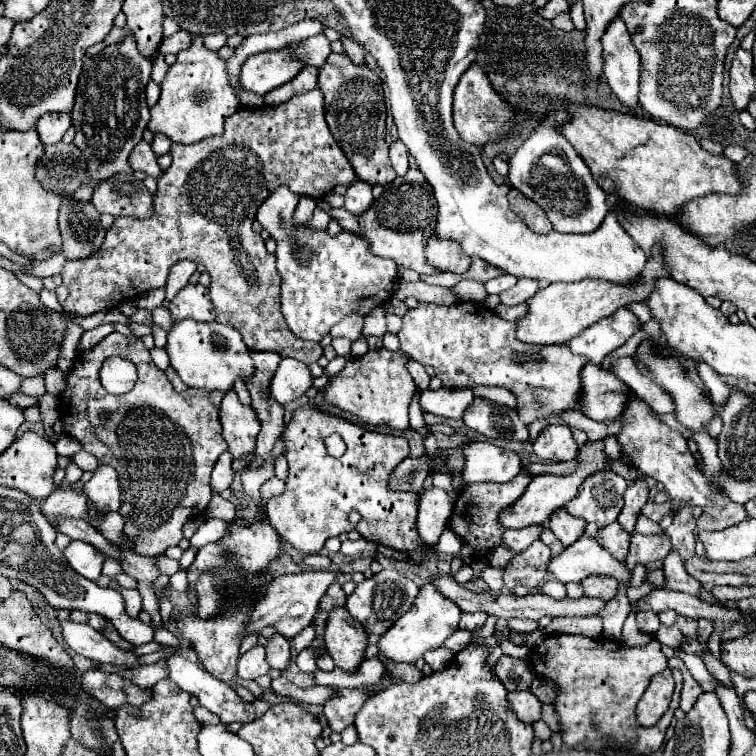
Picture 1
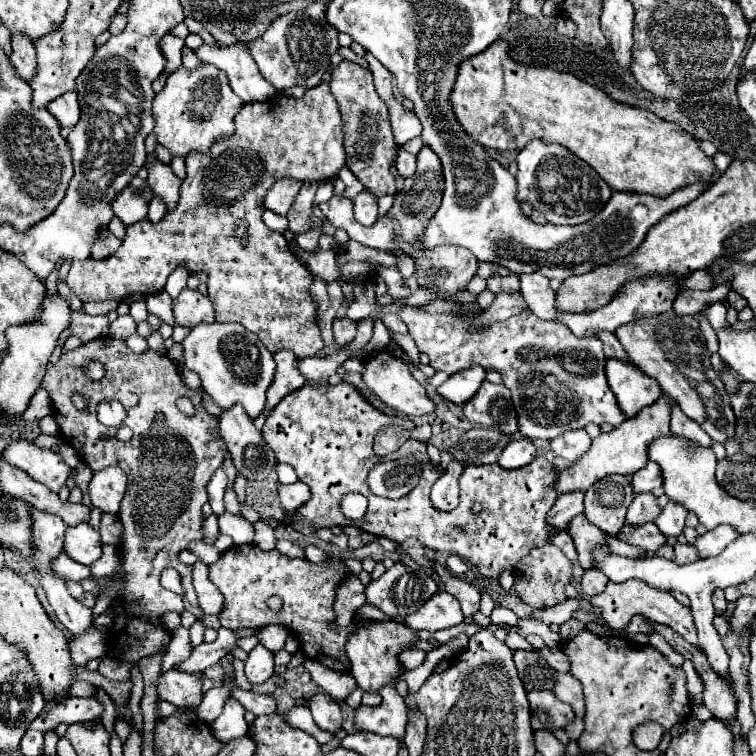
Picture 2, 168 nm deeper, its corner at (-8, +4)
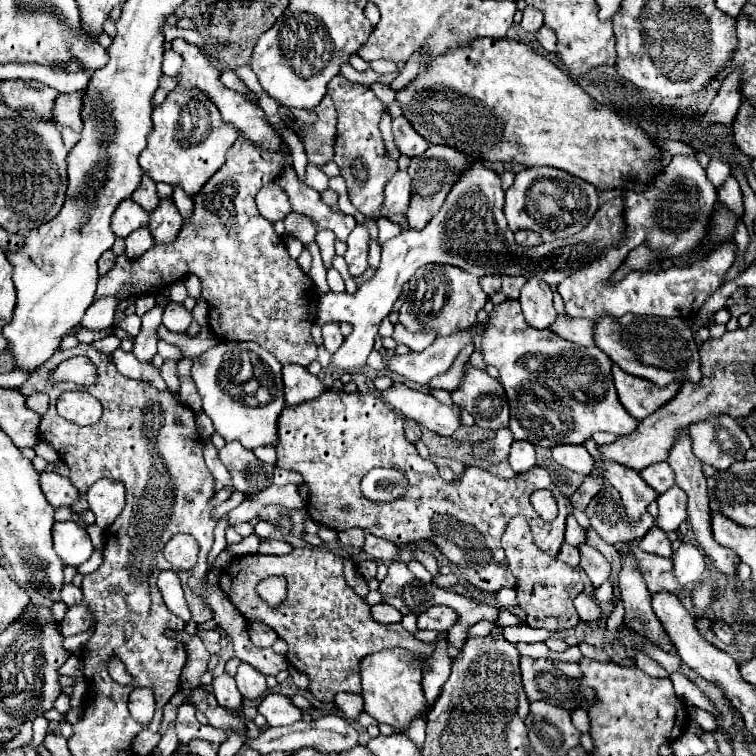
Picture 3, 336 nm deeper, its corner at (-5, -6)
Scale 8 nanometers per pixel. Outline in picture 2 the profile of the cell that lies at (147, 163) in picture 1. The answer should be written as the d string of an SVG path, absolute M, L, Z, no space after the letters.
M147 154L145 166L149 170L149 186L153 188L153 192L157 196L161 196L167 204L167 210L173 210L173 206L179 200L179 186L181 180L175 176L175 172L171 170L169 164L159 162L159 158L155 158L153 154Z

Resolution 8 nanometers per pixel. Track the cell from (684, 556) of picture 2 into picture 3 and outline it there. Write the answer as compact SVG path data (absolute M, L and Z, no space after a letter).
M632 546L630 554L636 558L636 566L642 572L642 576L646 580L646 588L652 594L660 592L660 590L670 590L670 592L678 594L680 584L676 584L676 578L672 576L672 560L670 558L642 552L638 546Z

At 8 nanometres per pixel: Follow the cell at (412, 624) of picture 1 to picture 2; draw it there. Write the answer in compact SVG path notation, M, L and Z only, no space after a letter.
M435 592L415 614L405 618L405 624L413 630L429 630L437 632L443 628L451 628L463 622L463 612L459 602L449 592Z

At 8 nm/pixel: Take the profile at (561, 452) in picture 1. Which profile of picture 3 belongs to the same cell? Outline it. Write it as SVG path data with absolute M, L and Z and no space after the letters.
M572 444L556 446L556 448L552 448L552 456L560 466L564 466L572 472L584 474L584 476L588 476L594 470L594 460L582 444L580 446L572 446Z

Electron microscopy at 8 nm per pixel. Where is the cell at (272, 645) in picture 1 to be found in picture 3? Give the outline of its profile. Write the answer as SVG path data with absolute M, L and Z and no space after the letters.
M248 622L248 634L250 634L250 640L260 648L272 646L274 640L278 638L276 632L264 622Z

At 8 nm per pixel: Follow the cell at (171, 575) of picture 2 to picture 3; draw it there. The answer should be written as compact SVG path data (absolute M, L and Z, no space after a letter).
M162 572L158 578L158 588L164 596L168 610L172 614L176 614L178 618L182 618L184 622L190 622L192 616L190 616L190 610L184 600L184 592L182 592L182 584L180 584L178 574L176 572Z

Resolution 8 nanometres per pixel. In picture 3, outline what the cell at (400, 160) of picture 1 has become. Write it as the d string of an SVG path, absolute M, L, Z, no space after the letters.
M396 172L396 176L384 188L384 204L380 216L386 218L390 214L406 214L410 204L410 176L408 172Z

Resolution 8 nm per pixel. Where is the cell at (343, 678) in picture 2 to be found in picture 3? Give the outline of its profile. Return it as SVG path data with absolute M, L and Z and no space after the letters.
M338 692L334 696L334 704L344 712L348 720L358 720L358 716L364 712L364 698L358 694L346 694Z

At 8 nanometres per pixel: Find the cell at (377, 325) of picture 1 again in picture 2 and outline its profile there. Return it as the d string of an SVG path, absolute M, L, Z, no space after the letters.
M405 306L399 318L407 324L419 352L431 358L435 370L451 376L479 364L485 372L499 372L503 384L513 394L519 430L527 438L553 440L567 430L585 428L591 422L619 426L625 420L607 386L599 338L579 340L565 324L541 320L529 310L509 320L493 322L479 332L471 332L471 316L431 314L423 306Z

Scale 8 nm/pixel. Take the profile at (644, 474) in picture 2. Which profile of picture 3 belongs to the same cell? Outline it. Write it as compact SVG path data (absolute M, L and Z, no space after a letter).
M658 462L658 464L650 464L648 468L644 468L640 472L640 476L646 480L648 486L652 486L658 494L666 492L668 488L674 486L674 476L672 476L672 468L666 462Z

